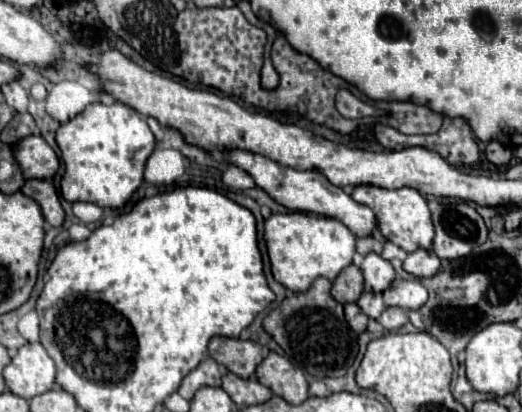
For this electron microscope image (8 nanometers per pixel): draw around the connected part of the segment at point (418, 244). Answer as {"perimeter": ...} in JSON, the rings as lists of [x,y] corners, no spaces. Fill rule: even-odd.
{"perimeter":[[[360,185],[352,189],[352,199],[368,205],[376,217],[378,217],[378,229],[380,233],[392,241],[394,245],[410,251],[416,249],[430,249],[432,239],[434,239],[434,225],[430,217],[430,209],[426,203],[426,197],[418,193],[416,189],[402,187],[402,189],[382,189],[382,187],[372,187],[372,185]]]}

